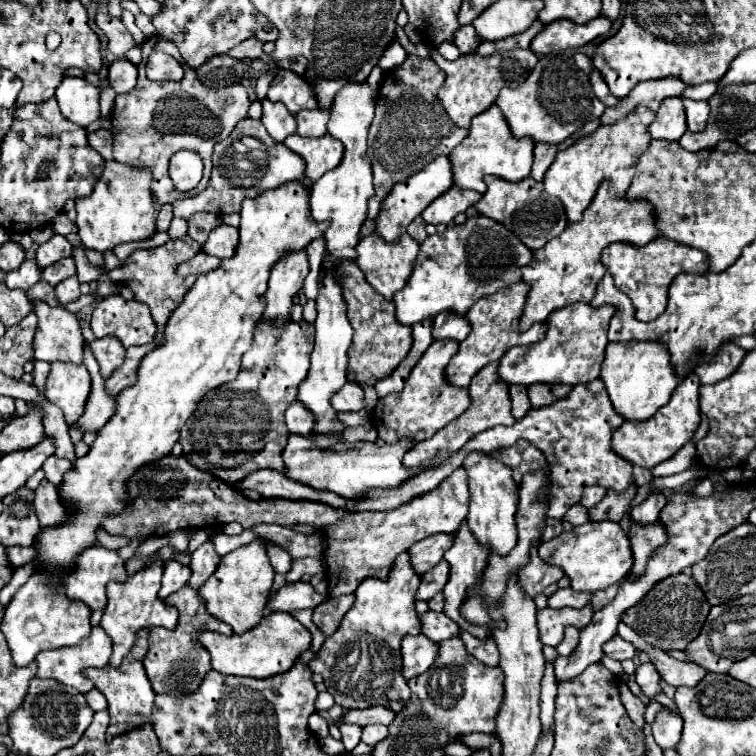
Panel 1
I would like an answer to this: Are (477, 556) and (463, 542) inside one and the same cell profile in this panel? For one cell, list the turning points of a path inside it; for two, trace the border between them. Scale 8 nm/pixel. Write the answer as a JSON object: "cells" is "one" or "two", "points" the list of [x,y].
{"cells":"one","points":[[471,550]]}

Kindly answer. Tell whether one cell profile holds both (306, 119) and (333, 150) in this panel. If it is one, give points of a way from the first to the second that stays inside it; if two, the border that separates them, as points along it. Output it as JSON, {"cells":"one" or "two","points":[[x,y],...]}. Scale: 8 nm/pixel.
{"cells":"two","points":[[296,133],[306,138],[321,138],[322,136],[325,136],[327,133]]}

